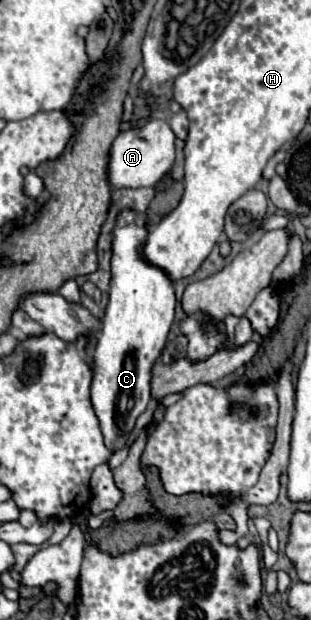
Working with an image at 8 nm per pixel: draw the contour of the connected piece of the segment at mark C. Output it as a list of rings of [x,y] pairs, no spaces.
[[[123,211],[115,227],[113,259],[111,259],[111,293],[105,317],[101,319],[101,333],[91,353],[93,383],[91,401],[101,423],[107,449],[111,453],[123,449],[133,433],[135,421],[145,413],[151,401],[153,363],[159,361],[171,323],[175,317],[175,293],[171,279],[157,267],[139,257],[139,247],[147,235],[145,225],[137,223],[133,211]]]

